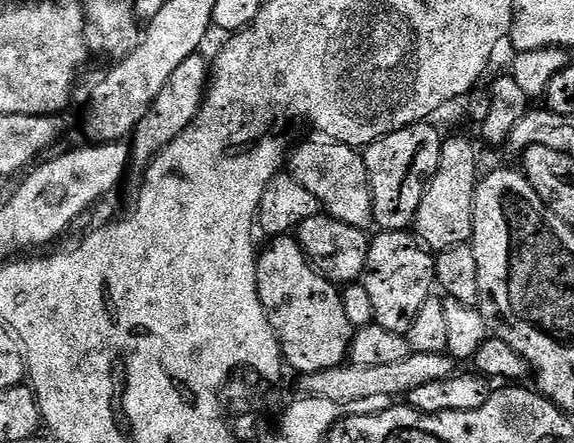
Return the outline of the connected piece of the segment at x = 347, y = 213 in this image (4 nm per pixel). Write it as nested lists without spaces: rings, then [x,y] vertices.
[[[320,140],[305,141],[294,153],[292,150],[287,157],[288,172],[319,199],[322,210],[329,216],[339,219],[339,223],[368,230],[373,225],[373,196],[364,156],[352,145]]]

